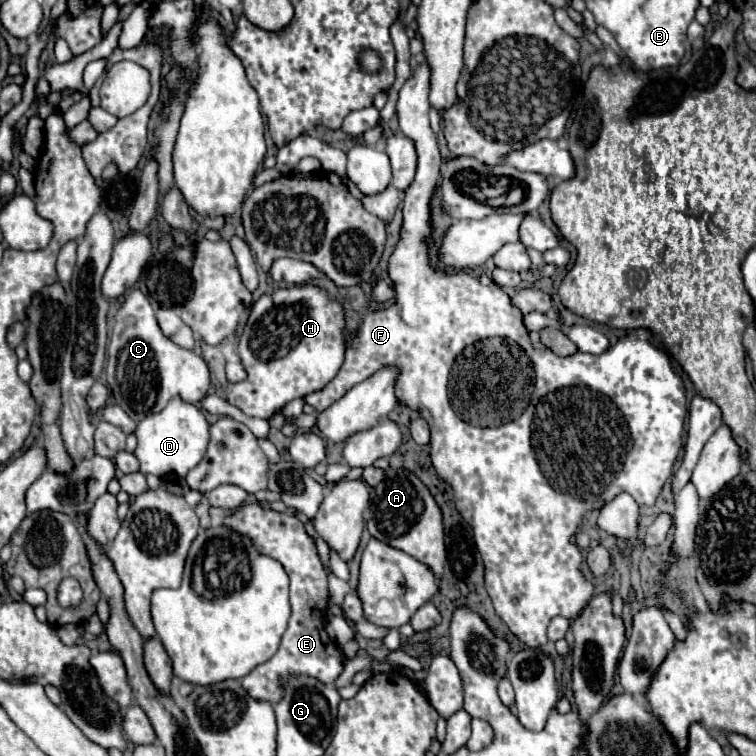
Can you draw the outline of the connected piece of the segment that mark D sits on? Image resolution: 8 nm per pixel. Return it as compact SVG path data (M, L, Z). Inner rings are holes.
M174 397L160 413L148 415L142 419L134 431L138 439L138 447L134 455L140 461L140 471L142 473L154 473L158 477L176 473L178 477L186 477L190 469L194 469L200 459L204 457L204 451L210 441L208 433L210 425L202 413L200 407L182 401L180 397Z

